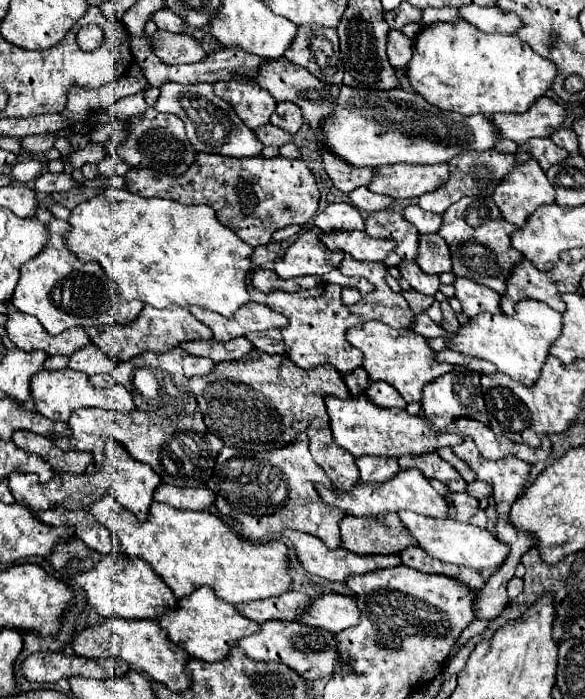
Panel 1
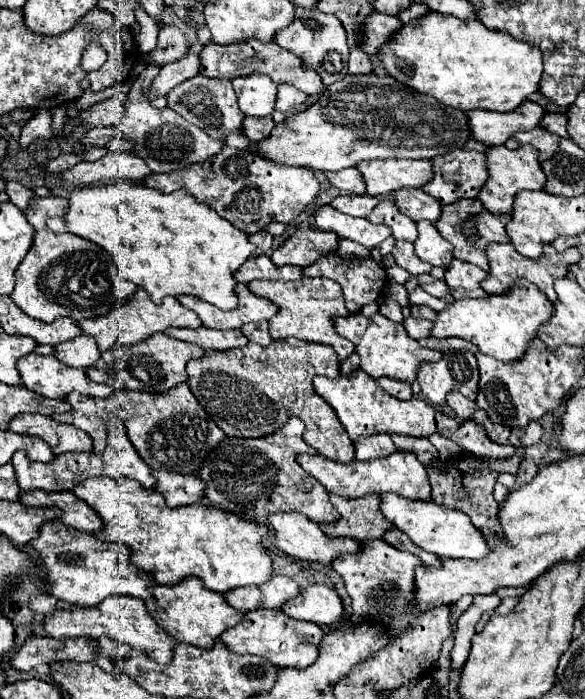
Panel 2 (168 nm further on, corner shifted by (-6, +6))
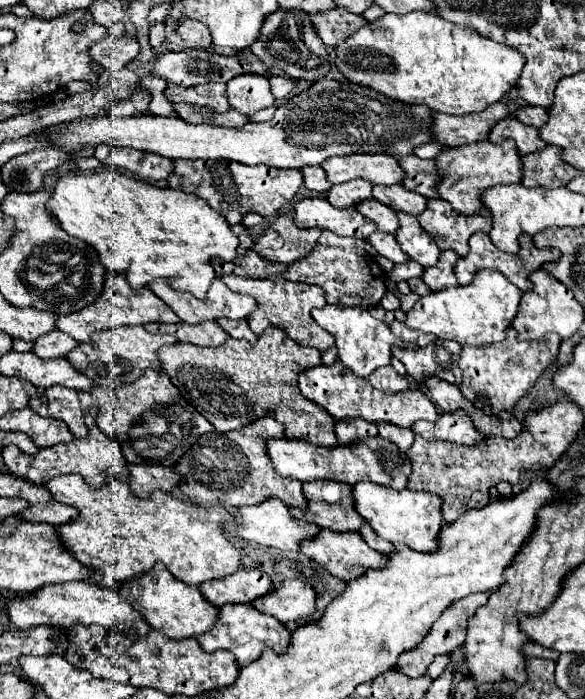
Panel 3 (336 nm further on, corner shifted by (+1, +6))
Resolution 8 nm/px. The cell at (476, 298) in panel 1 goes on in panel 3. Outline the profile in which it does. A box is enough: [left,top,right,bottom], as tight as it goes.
[421,251,459,291]

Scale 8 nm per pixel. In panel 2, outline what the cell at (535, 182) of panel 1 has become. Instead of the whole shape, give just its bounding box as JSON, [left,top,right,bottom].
[478,145,546,215]

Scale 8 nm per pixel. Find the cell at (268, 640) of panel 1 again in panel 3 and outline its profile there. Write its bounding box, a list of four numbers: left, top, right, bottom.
[195,603,291,665]

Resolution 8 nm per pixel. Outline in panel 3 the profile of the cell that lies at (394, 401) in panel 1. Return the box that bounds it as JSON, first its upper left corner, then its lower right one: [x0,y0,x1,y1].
[369,365,409,393]

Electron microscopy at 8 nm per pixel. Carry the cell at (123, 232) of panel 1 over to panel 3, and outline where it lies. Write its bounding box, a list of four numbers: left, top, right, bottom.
[47,169,239,299]

